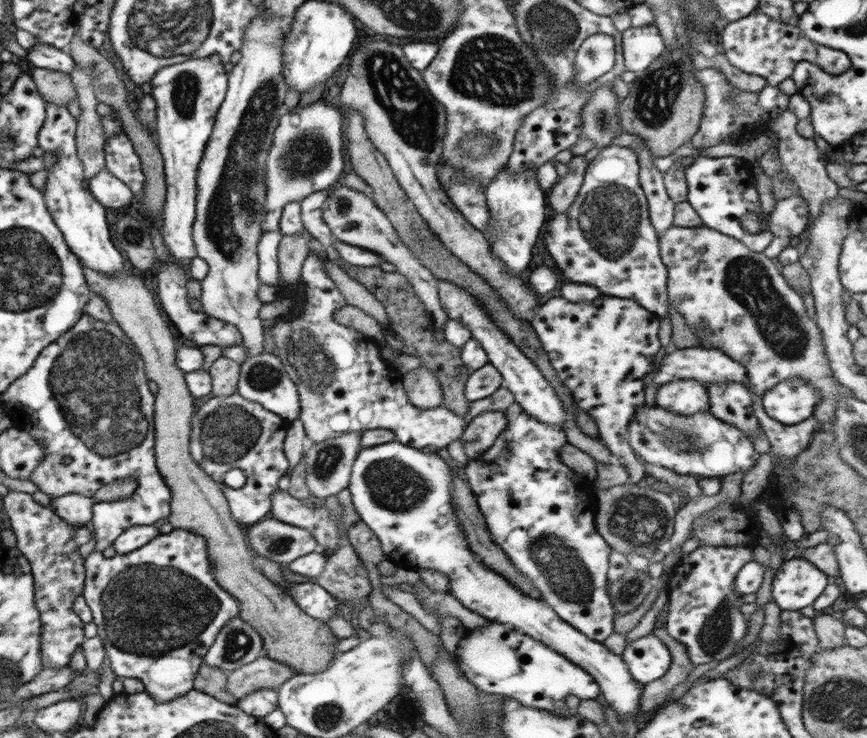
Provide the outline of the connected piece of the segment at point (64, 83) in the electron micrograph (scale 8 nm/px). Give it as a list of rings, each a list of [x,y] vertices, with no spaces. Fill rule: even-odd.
[[[36,67],[31,76],[47,103],[53,102],[67,106],[71,100],[77,98],[71,76],[65,72]]]

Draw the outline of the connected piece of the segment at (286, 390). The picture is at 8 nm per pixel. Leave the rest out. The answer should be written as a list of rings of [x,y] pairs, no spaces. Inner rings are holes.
[[[264,352],[262,355],[246,358],[242,363],[242,374],[239,375],[238,393],[244,399],[263,405],[288,421],[298,419],[300,401],[297,386],[290,380],[283,362],[273,353]]]

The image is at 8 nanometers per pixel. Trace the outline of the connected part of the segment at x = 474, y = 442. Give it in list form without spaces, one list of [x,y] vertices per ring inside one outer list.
[[[484,411],[466,423],[461,442],[468,462],[491,448],[506,423],[504,411]]]

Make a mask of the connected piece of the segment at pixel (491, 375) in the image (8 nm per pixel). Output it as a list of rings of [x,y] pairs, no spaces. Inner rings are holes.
[[[490,362],[470,373],[465,384],[465,397],[470,404],[494,394],[504,386],[503,376]]]

